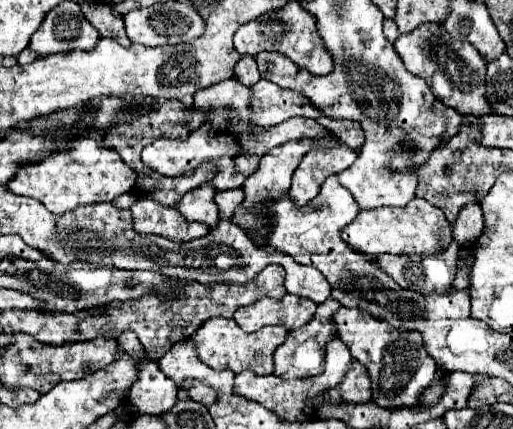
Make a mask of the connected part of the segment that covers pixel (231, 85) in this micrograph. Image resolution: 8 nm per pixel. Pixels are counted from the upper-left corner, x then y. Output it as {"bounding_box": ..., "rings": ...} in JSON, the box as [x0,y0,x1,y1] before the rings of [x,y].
{"bounding_box":[142,77,336,191],"rings":[[[234,77],[198,91],[198,95],[194,95],[194,107],[206,117],[204,123],[186,139],[158,139],[146,145],[142,151],[142,163],[164,177],[180,177],[188,171],[194,171],[198,165],[214,163],[216,175],[210,179],[210,183],[216,187],[216,191],[242,187],[244,179],[258,169],[260,157],[266,155],[266,151],[280,147],[282,143],[292,139],[336,139],[334,133],[306,117],[294,117],[270,129],[254,125],[250,119],[250,87],[238,83]]]}

